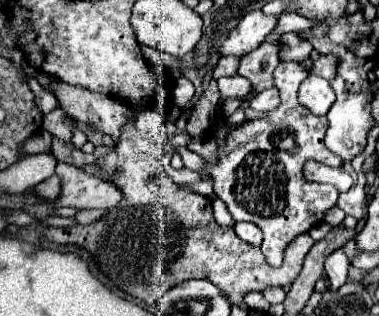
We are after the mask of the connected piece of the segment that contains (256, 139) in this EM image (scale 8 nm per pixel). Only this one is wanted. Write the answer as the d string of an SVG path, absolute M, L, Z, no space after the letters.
M280 63L274 73L274 85L280 91L280 105L268 111L266 117L246 119L234 127L218 149L218 161L214 165L206 163L190 149L178 147L186 169L204 173L214 181L214 191L226 203L234 221L252 221L262 229L262 253L272 267L280 267L284 247L296 235L306 233L320 223L324 213L338 201L336 187L310 183L302 175L304 163L312 159L330 167L342 167L344 163L324 145L324 133L328 129L326 117L312 115L296 99L298 87L306 77L308 73L302 63Z

